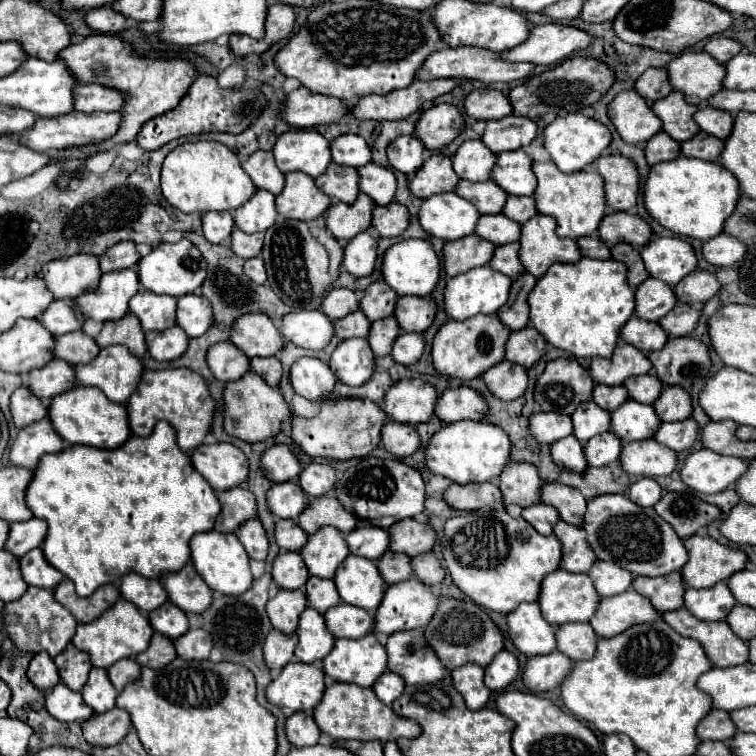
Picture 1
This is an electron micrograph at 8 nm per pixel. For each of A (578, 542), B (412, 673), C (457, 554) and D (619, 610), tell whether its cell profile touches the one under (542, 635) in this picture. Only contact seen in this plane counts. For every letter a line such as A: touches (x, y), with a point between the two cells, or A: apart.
A: apart
B: apart
C: touches (519, 604)
D: apart

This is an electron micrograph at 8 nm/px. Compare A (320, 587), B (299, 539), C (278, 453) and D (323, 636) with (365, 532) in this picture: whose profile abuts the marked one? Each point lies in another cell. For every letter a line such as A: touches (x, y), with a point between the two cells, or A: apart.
A: apart
B: apart
C: apart
D: apart

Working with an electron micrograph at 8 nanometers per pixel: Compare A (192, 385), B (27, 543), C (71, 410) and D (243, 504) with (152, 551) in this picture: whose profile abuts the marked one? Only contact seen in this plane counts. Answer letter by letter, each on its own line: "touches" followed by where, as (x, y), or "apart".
A: touches (173, 430)
B: touches (46, 527)
C: touches (98, 447)
D: touches (218, 501)

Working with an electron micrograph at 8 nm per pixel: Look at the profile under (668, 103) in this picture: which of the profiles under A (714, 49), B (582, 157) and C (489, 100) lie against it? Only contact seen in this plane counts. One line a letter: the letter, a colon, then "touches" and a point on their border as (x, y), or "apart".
A: apart
B: apart
C: apart

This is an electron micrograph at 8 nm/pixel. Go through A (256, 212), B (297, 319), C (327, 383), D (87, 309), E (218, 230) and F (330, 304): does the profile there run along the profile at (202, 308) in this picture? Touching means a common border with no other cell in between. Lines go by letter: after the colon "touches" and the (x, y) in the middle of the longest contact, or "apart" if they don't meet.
A: apart
B: apart
C: apart
D: apart
E: apart
F: apart

